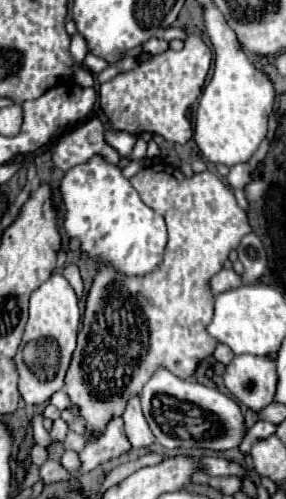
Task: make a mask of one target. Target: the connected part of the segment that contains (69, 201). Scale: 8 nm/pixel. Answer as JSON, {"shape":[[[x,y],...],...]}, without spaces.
{"shape":[[[92,157],[86,165],[74,165],[60,179],[64,203],[64,231],[80,241],[80,251],[102,267],[110,265],[126,277],[144,277],[162,263],[168,233],[164,217],[156,215],[122,175],[120,165],[106,163],[104,157]]]}

